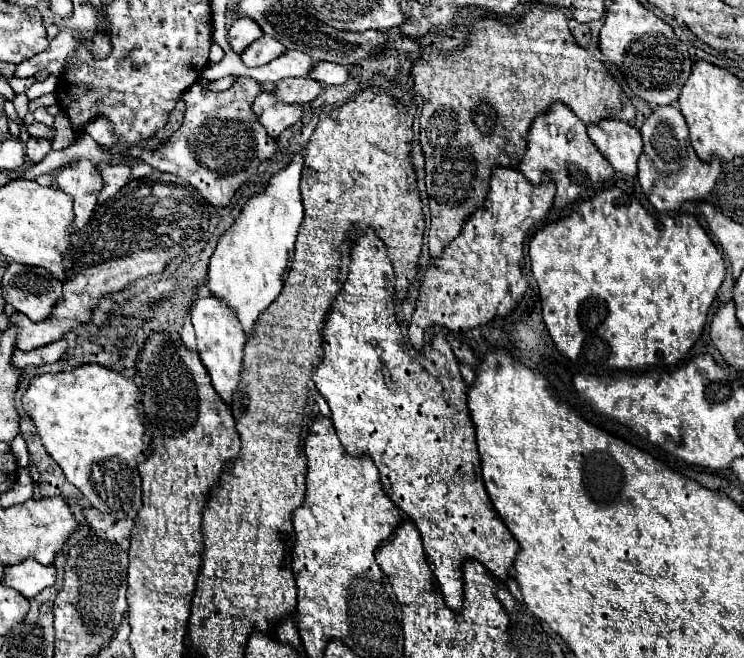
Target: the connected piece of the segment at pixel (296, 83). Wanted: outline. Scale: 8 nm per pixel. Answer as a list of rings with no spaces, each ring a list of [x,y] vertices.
[[[285,78],[279,80],[273,88],[277,98],[287,104],[305,104],[319,96],[325,86],[311,78]]]

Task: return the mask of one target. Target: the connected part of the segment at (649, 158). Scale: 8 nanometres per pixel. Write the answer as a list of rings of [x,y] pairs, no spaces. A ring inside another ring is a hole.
[[[657,106],[641,126],[643,154],[639,156],[637,178],[649,202],[659,212],[671,212],[687,200],[705,200],[721,174],[719,160],[701,162],[689,144],[689,130],[683,114],[675,106]]]

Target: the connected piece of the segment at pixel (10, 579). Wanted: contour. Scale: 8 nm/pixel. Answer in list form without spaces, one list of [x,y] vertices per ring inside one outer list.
[[[27,558],[19,564],[7,566],[5,578],[1,584],[17,590],[25,598],[37,596],[43,588],[51,586],[55,582],[55,568],[53,566],[43,566],[35,562],[33,558]]]

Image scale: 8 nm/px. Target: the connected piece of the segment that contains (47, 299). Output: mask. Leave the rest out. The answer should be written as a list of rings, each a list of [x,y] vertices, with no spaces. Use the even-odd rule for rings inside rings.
[[[11,262],[3,274],[3,298],[7,304],[11,304],[17,312],[25,314],[29,320],[33,322],[41,322],[47,320],[53,306],[57,304],[57,300],[61,298],[61,280],[53,278],[47,270],[41,268],[33,268],[33,266],[23,266],[23,264],[15,264]]]

